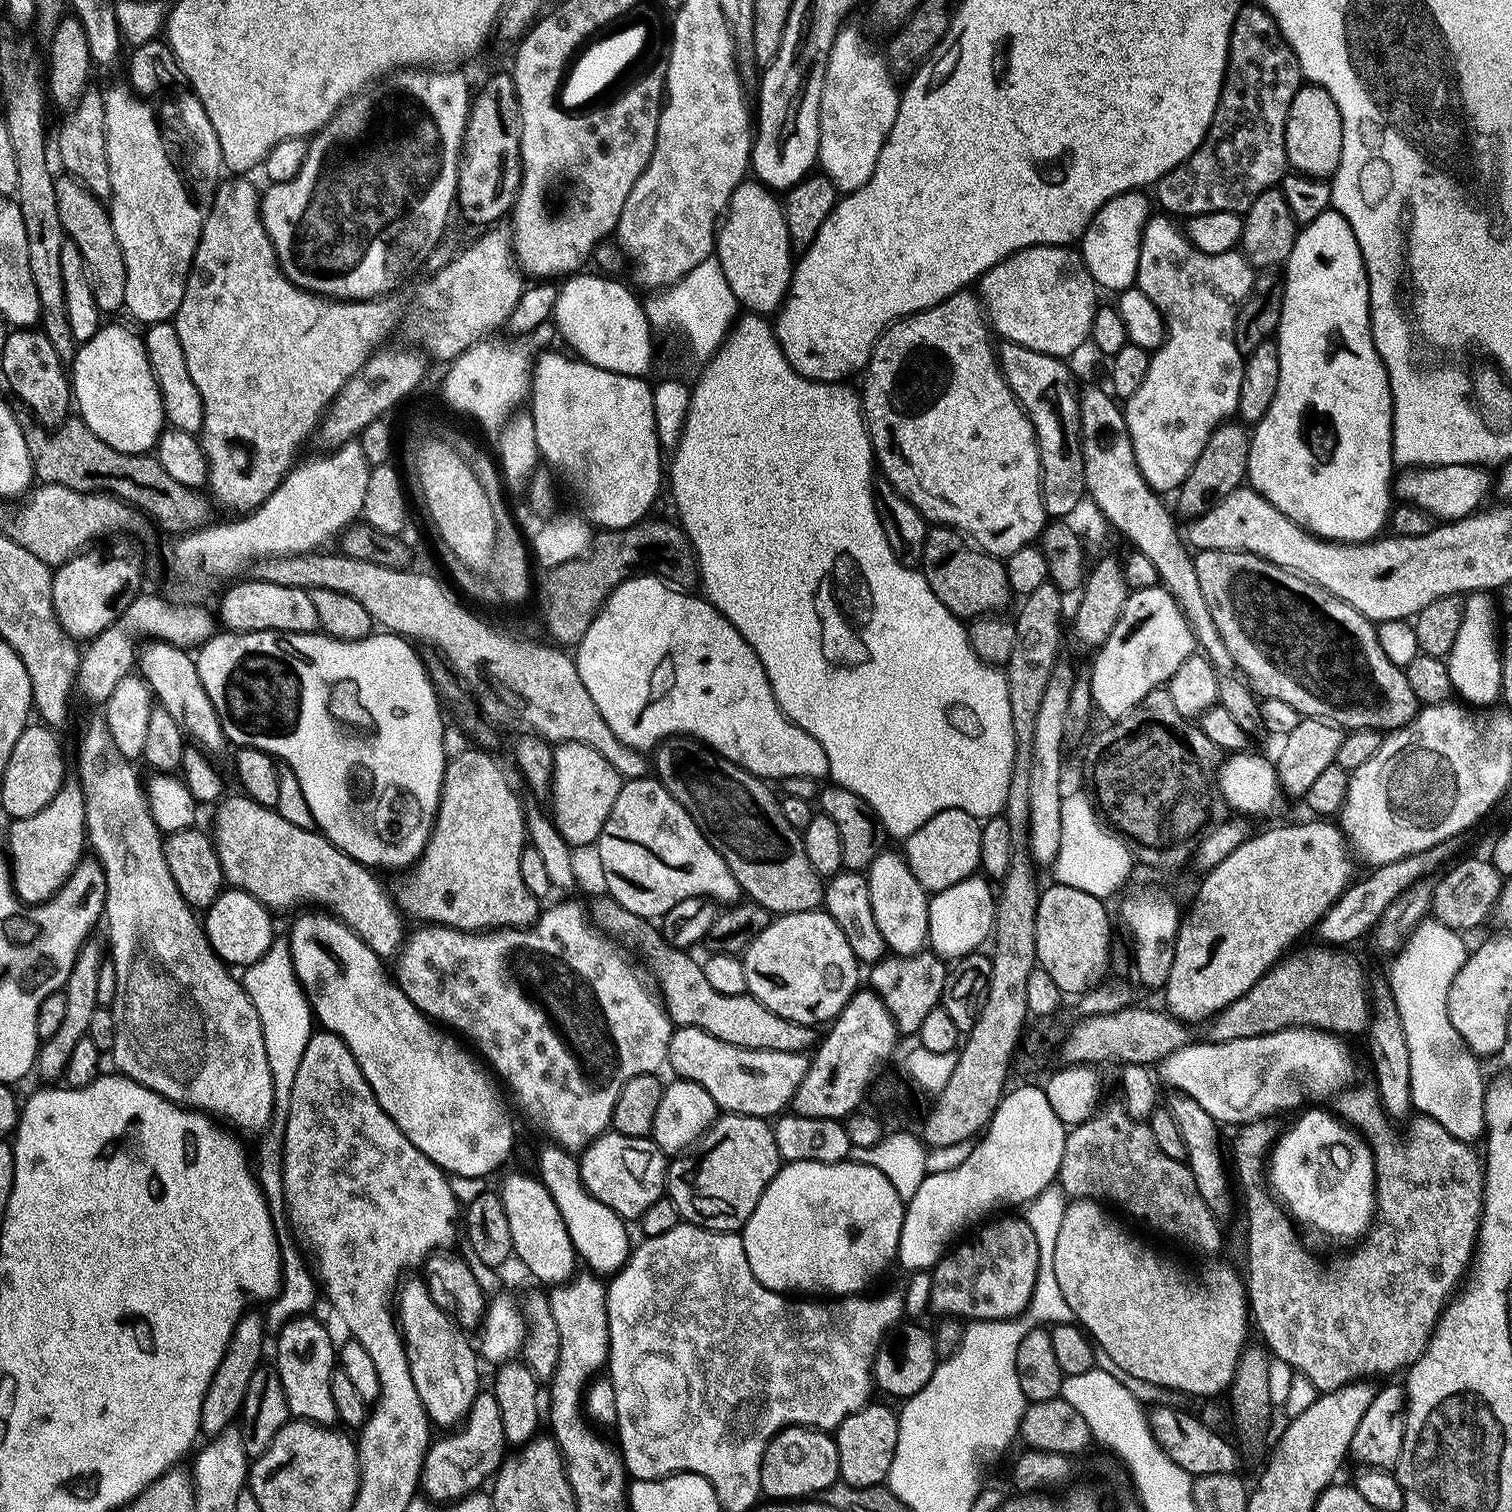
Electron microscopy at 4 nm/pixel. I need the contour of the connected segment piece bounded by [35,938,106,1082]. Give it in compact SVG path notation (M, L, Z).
M89 938L78 950L74 968L70 970L70 978L66 978L62 989L66 998L66 1015L62 1017L62 1026L54 1033L54 1038L41 1043L36 1055L35 1071L40 1072L44 1079L41 1081L59 1081L63 1077L66 1062L70 1062L70 1054L74 1054L74 1046L78 1046L80 1039L88 1035L90 1018L98 1007L98 970L102 970L106 962L106 948L101 941L100 944L96 938Z

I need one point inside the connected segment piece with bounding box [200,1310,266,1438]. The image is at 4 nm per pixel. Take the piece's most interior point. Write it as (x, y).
(222, 1404)

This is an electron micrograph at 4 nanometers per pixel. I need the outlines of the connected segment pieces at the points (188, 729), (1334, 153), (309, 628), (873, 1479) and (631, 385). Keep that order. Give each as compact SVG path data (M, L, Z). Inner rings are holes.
M164 640L147 641L139 649L136 668L152 689L159 707L164 708L174 718L174 722L178 723L198 748L213 754L212 752L218 752L226 745L220 715L214 710L213 703L202 686L195 659L187 649L175 647Z
M1301 83L1298 94L1294 94L1294 102L1290 102L1290 114L1286 118L1286 154L1288 166L1293 173L1302 176L1313 176L1319 180L1328 180L1336 175L1342 158L1342 114L1338 114L1338 106L1334 98L1322 86Z
M259 578L241 579L220 600L218 620L227 631L246 632L314 632L320 628L318 610L305 589L278 586Z
M869 1402L854 1414L850 1414L834 1430L838 1446L840 1480L855 1488L883 1484L888 1479L890 1462L894 1462L894 1450L898 1446L899 1415L884 1404Z
M544 352L541 356L539 353L532 366L530 413L539 455L557 477L560 475L572 487L580 503L579 511L590 525L611 530L636 524L651 513L648 511L660 492L660 480L662 484L662 447L655 430L653 389L647 379L610 373L585 360L568 356L560 352Z

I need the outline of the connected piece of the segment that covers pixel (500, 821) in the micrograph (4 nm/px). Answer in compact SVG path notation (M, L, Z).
M469 750L458 754L457 757L449 759L444 766L444 785L440 788L440 805L436 811L436 821L432 827L432 833L428 839L428 845L414 867L407 873L408 881L394 892L394 899L405 917L420 920L416 922L427 922L432 926L443 926L445 928L456 928L460 932L482 932L498 928L527 928L536 922L537 916L542 911L541 901L530 890L526 890L526 882L522 882L522 873L518 866L518 858L522 858L522 850L526 846L526 833L524 824L524 807L522 799L516 793L504 764L496 756L491 756L488 750Z

